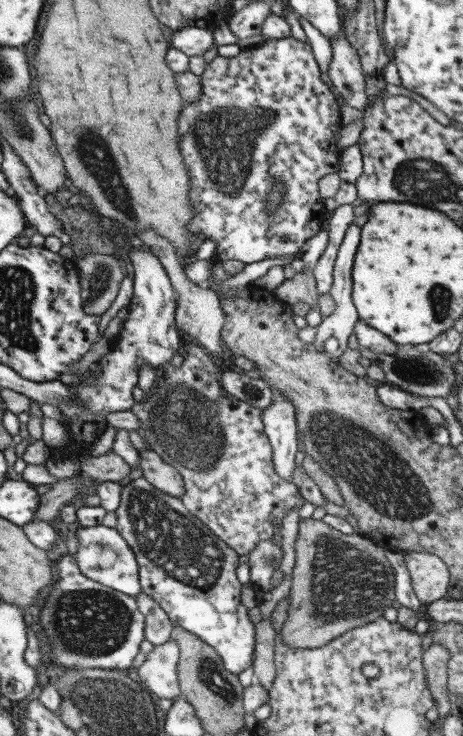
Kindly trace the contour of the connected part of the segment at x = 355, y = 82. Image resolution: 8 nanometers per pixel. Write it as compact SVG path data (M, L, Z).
M343 34L328 40L331 47L331 62L327 70L334 90L344 103L362 111L368 105L365 94L364 75L356 50Z

